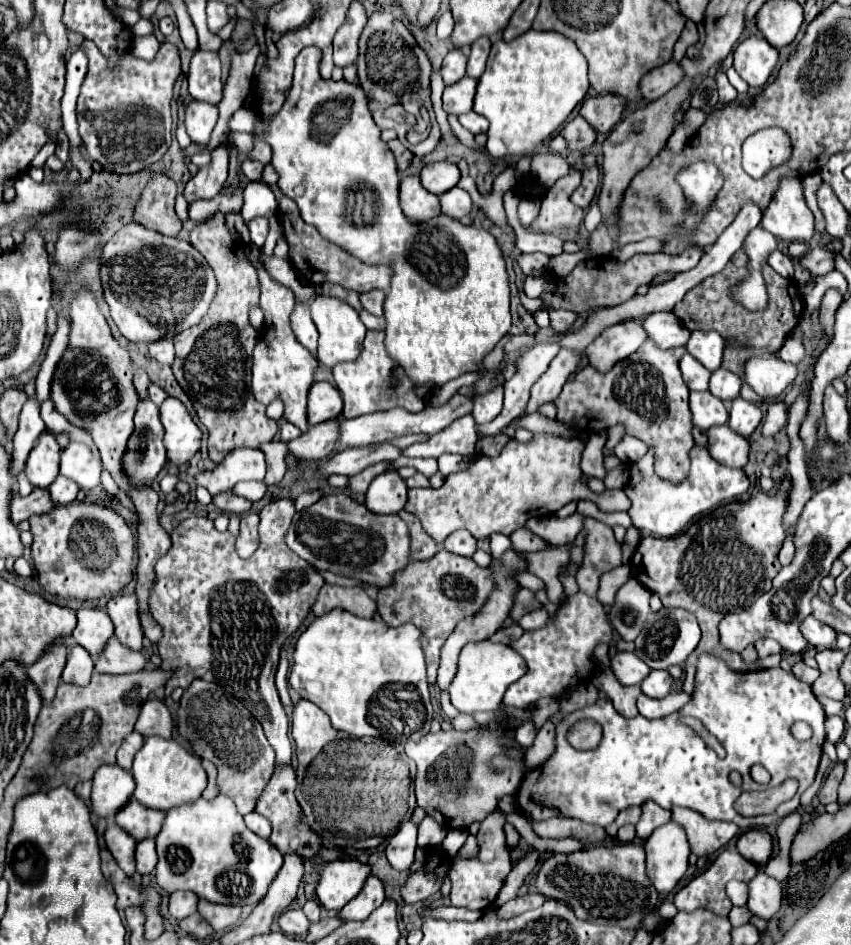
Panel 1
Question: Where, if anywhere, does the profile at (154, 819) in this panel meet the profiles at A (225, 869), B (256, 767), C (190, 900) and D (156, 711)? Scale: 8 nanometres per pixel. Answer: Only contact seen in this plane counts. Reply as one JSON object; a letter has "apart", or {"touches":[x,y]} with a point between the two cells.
{"A":{"touches":[162,824]},"B":"apart","C":"apart","D":"apart"}

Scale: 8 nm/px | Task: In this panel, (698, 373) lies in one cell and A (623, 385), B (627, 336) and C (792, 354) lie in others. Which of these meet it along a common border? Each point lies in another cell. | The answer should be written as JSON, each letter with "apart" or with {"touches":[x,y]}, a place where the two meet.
{"A":{"touches":[681,373]},"B":"apart","C":"apart"}

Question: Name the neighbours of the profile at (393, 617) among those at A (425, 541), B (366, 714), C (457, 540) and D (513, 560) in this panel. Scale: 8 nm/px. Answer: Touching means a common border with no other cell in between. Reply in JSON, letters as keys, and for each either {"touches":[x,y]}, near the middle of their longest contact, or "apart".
{"A":{"touches":[426,559]},"B":{"touches":[419,641]},"C":{"touches":[455,554]},"D":{"touches":[460,621]}}

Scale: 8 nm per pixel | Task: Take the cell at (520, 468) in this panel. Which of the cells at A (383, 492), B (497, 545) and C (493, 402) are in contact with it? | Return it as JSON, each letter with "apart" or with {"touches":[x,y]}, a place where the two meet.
{"A":{"touches":[406,499]},"B":{"touches":[498,532]},"C":"apart"}

